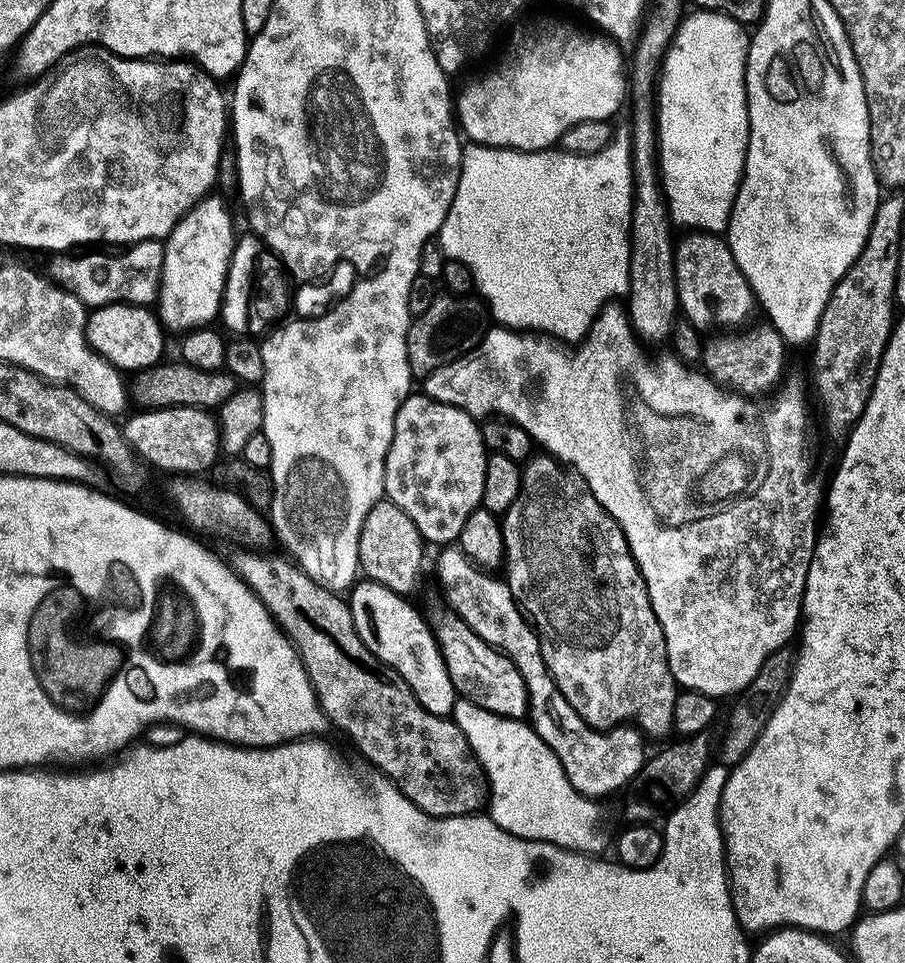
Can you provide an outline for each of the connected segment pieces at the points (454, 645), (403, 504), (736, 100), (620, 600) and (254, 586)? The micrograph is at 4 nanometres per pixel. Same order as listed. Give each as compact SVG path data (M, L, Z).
M444 610L434 620L434 624L436 641L440 643L440 652L450 670L457 697L469 700L474 706L482 706L482 710L490 710L490 714L511 720L524 720L530 712L528 691L518 666L514 666L511 658L478 638L478 634L474 634L474 630L470 630L470 626L466 626L466 622L451 610Z
M413 394L394 422L394 442L386 458L385 497L414 522L429 545L455 545L470 516L484 507L489 455L477 417Z
M696 10L681 23L668 55L664 57L660 79L658 81L658 123L660 126L660 175L664 186L664 196L668 200L668 214L677 229L694 232L711 232L724 234L728 231L728 223L734 210L734 202L738 198L740 184L744 180L746 158L750 146L750 114L748 113L748 87L746 86L746 70L748 69L749 29L739 24L734 18L720 12Z
M536 454L523 465L520 478L520 493L510 506L510 510L502 517L504 529L505 550L507 552L506 583L512 591L513 598L520 611L528 617L531 625L536 630L536 637L540 639L542 646L542 658L566 702L574 706L577 714L584 719L592 728L600 732L607 732L621 726L635 725L645 737L660 740L663 736L673 735L674 732L674 706L678 695L678 685L674 674L670 670L668 661L668 647L666 646L666 634L662 630L662 622L658 622L658 614L650 602L650 590L640 573L640 567L636 556L630 550L626 542L626 534L620 528L620 524L598 502L598 498L588 485L576 475L575 471L569 470L554 456Z
M240 550L237 551L240 552L237 554L236 557L232 558L230 560L230 563L232 565L232 570L236 572L238 575L240 575L244 581L246 582L246 586L249 588L252 593L260 599L260 601L265 604L268 608L268 613L276 619L276 623L280 625L281 628L283 628L285 634L287 634L289 640L291 640L292 644L296 647L297 654L300 655L300 661L304 663L304 669L306 670L306 674L310 678L310 682L314 686L314 690L316 691L316 697L318 698L318 702L322 707L324 707L324 714L328 718L329 725L333 729L337 728L340 732L345 732L346 735L349 736L350 739L353 740L354 743L357 744L358 747L360 747L360 752L362 755L365 756L366 759L369 760L370 763L373 764L374 767L376 767L375 771L379 773L379 775L391 780L392 785L396 787L396 789L401 792L403 796L406 798L410 798L410 802L414 802L414 806L418 806L418 810L422 810L425 812L426 815L431 816L434 820L447 820L449 816L475 816L477 814L483 813L485 809L489 807L490 804L490 793L488 791L488 779L486 778L486 774L482 770L482 766L478 762L478 758L475 754L472 753L472 747L470 746L470 742L466 738L466 734L462 734L462 730L457 726L455 719L449 718L447 716L435 716L434 714L430 714L427 712L426 709L422 706L422 702L418 702L418 698L414 698L414 690L410 690L410 686L406 686L406 682L400 677L397 672L391 668L390 666L386 666L386 662L382 662L380 659L377 658L373 654L370 649L366 646L366 642L362 642L362 638L358 638L358 630L354 626L354 614L352 613L352 605L349 603L347 599L343 595L340 595L336 592L330 592L326 590L324 587L322 587L318 582L314 582L309 578L308 575L305 574L304 571L302 571L291 559L285 558L283 555L280 556L268 556L272 554L265 554L263 551L260 550Z

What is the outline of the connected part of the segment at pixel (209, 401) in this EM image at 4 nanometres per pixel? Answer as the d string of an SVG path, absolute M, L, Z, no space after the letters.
M177 362L177 364L161 363L157 367L148 368L141 371L135 377L136 381L131 381L130 392L140 403L139 407L144 410L155 410L157 408L206 408L209 410L218 410L222 406L226 406L226 402L230 402L230 398L234 398L238 391L238 381L230 375L226 370L219 372L211 372L210 370L198 370L194 366Z

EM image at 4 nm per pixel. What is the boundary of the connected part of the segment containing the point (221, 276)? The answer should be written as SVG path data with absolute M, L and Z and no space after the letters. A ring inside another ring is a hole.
M215 198L200 201L168 237L164 244L166 262L160 283L158 317L169 333L196 332L221 319L237 239L238 231L227 202Z

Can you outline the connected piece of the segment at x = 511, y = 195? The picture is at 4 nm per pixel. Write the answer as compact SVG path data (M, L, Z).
M617 135L608 148L593 156L576 156L563 150L547 152L511 152L508 148L482 148L468 146L464 149L464 164L458 182L458 194L450 214L438 237L439 251L449 261L461 263L473 274L475 291L482 297L491 319L499 327L511 328L514 332L543 334L568 346L579 346L588 337L589 330L600 317L603 308L619 298L627 297L630 286L630 254L632 253L632 141L627 135Z

